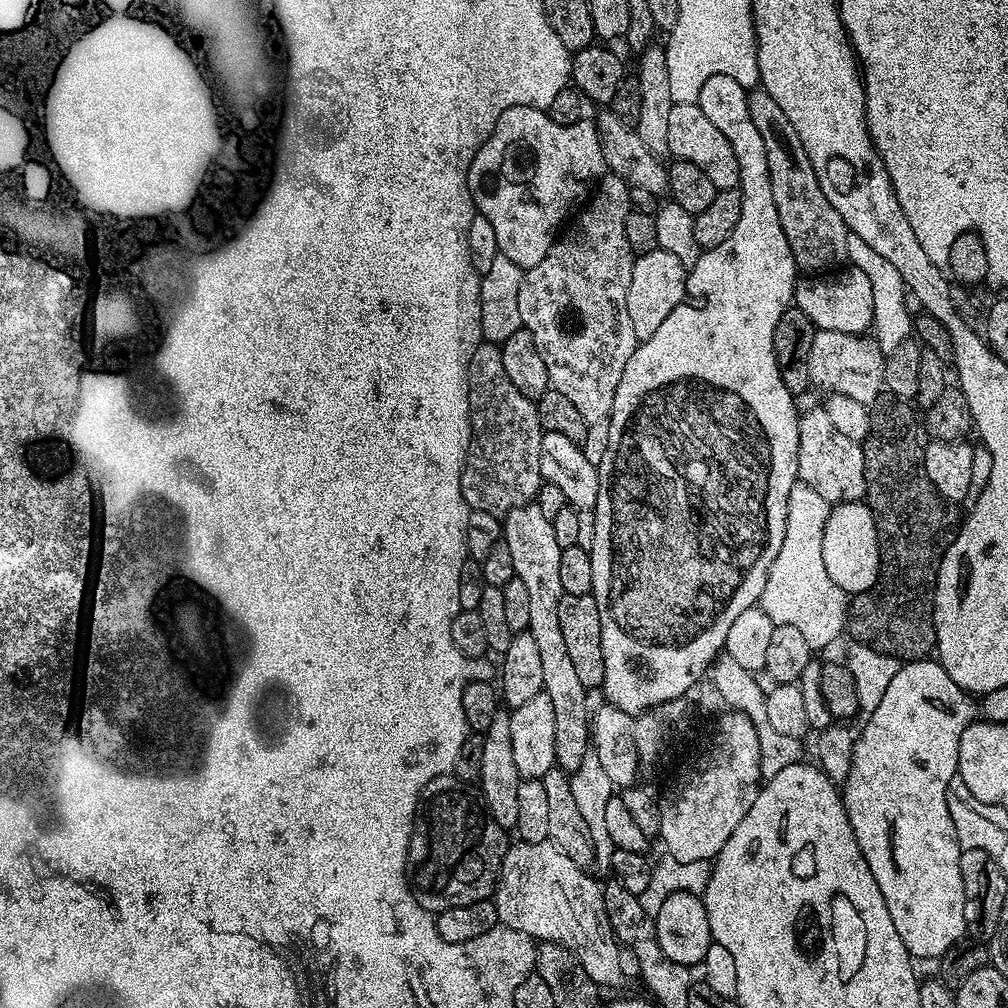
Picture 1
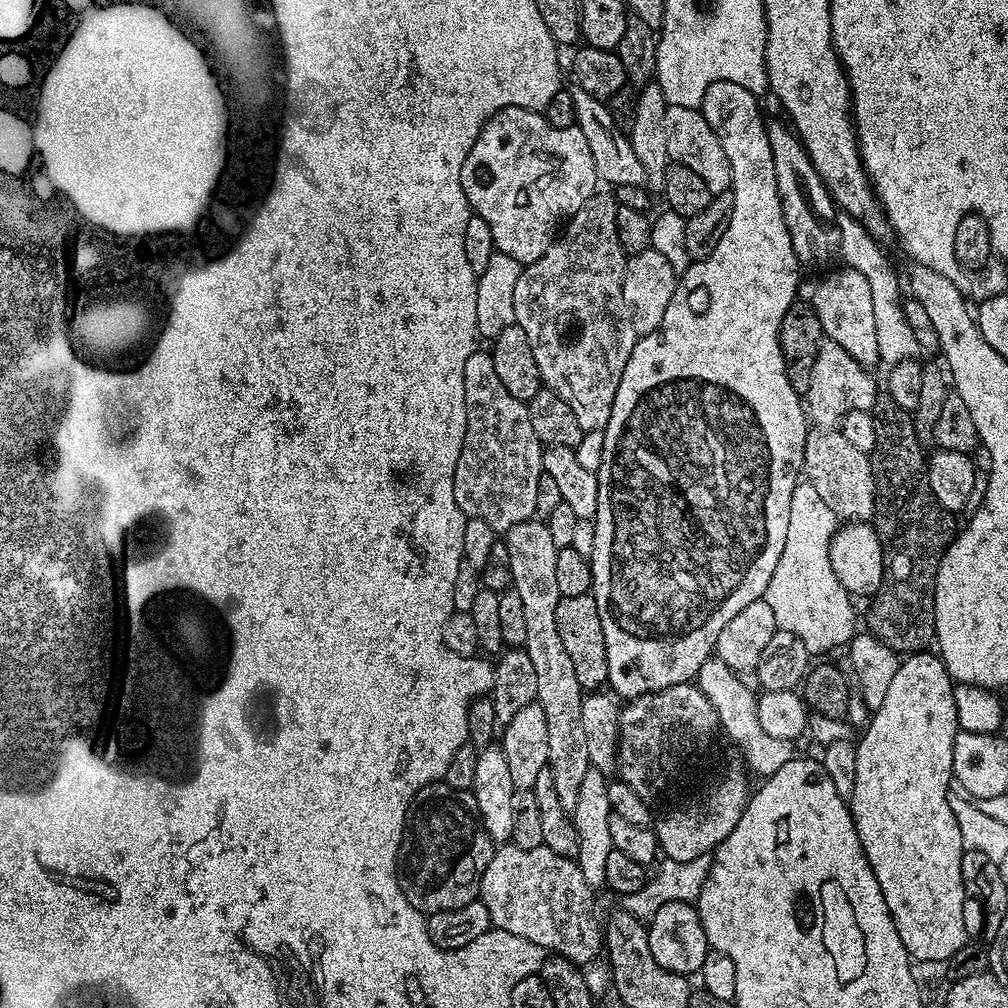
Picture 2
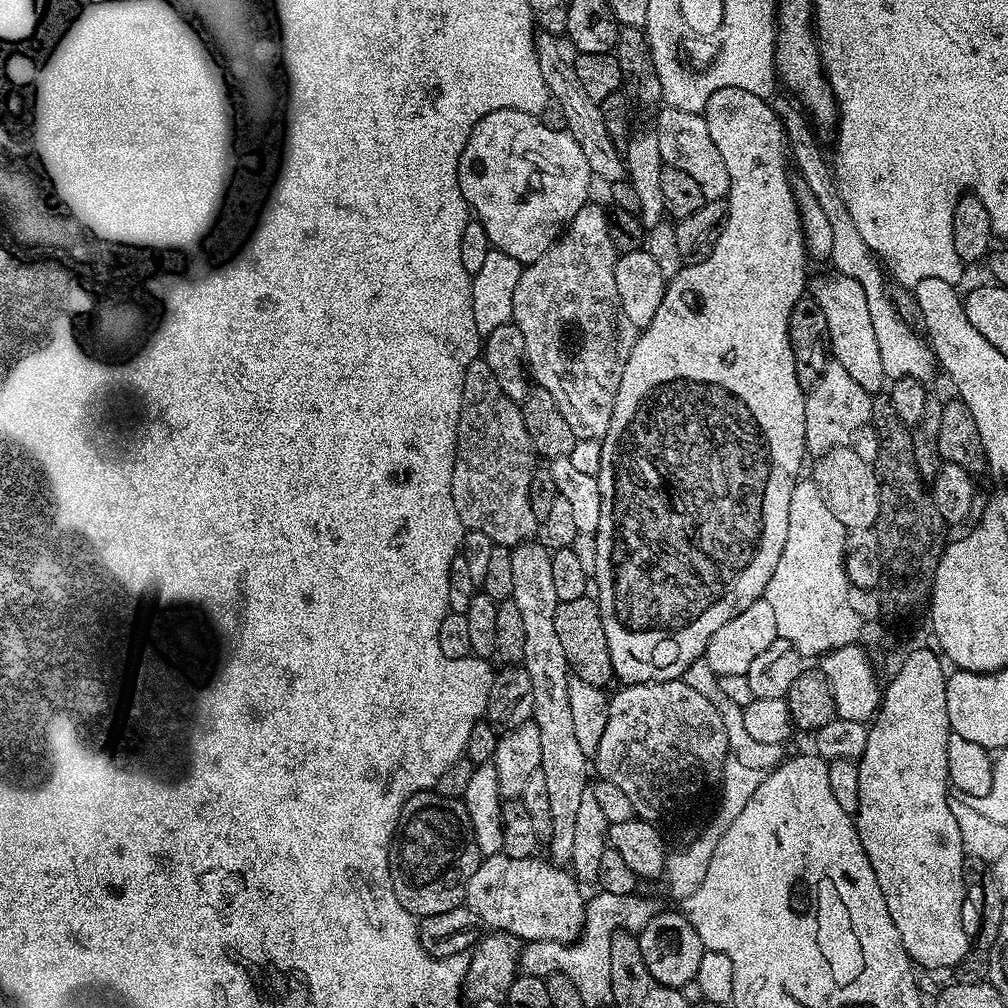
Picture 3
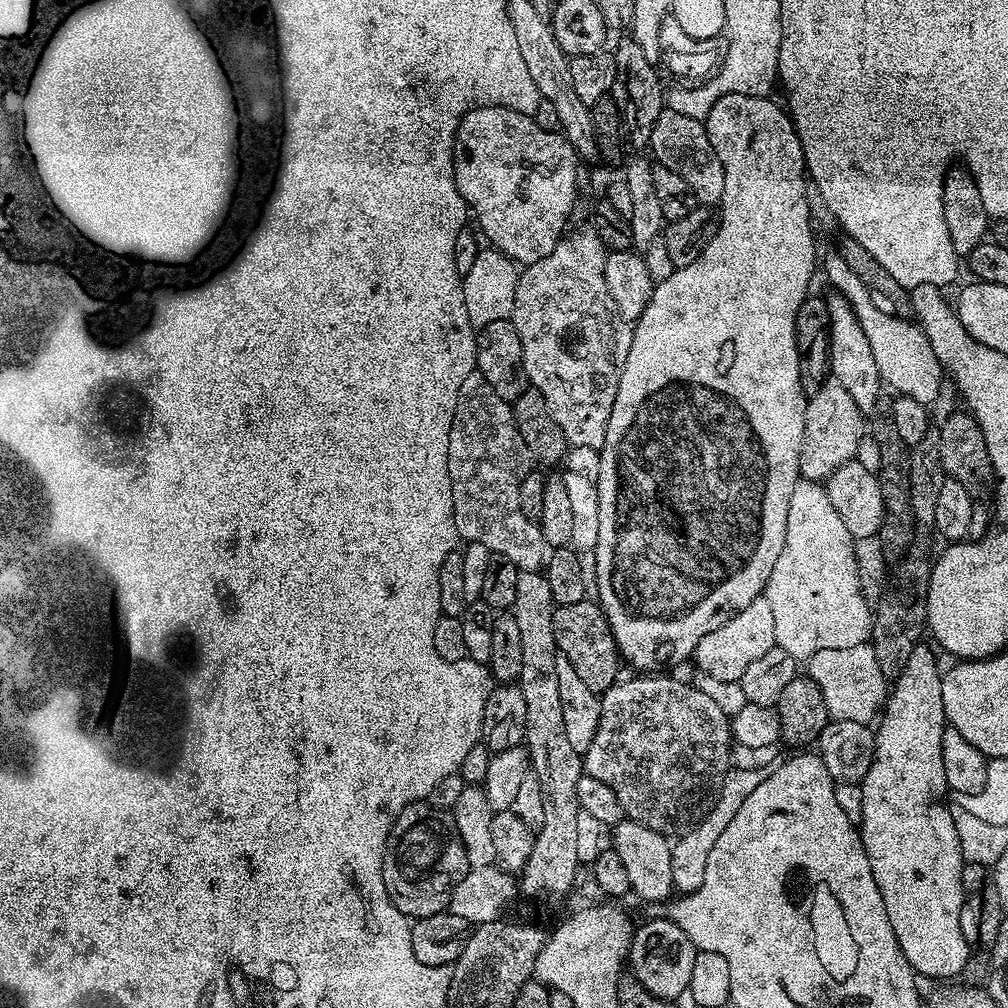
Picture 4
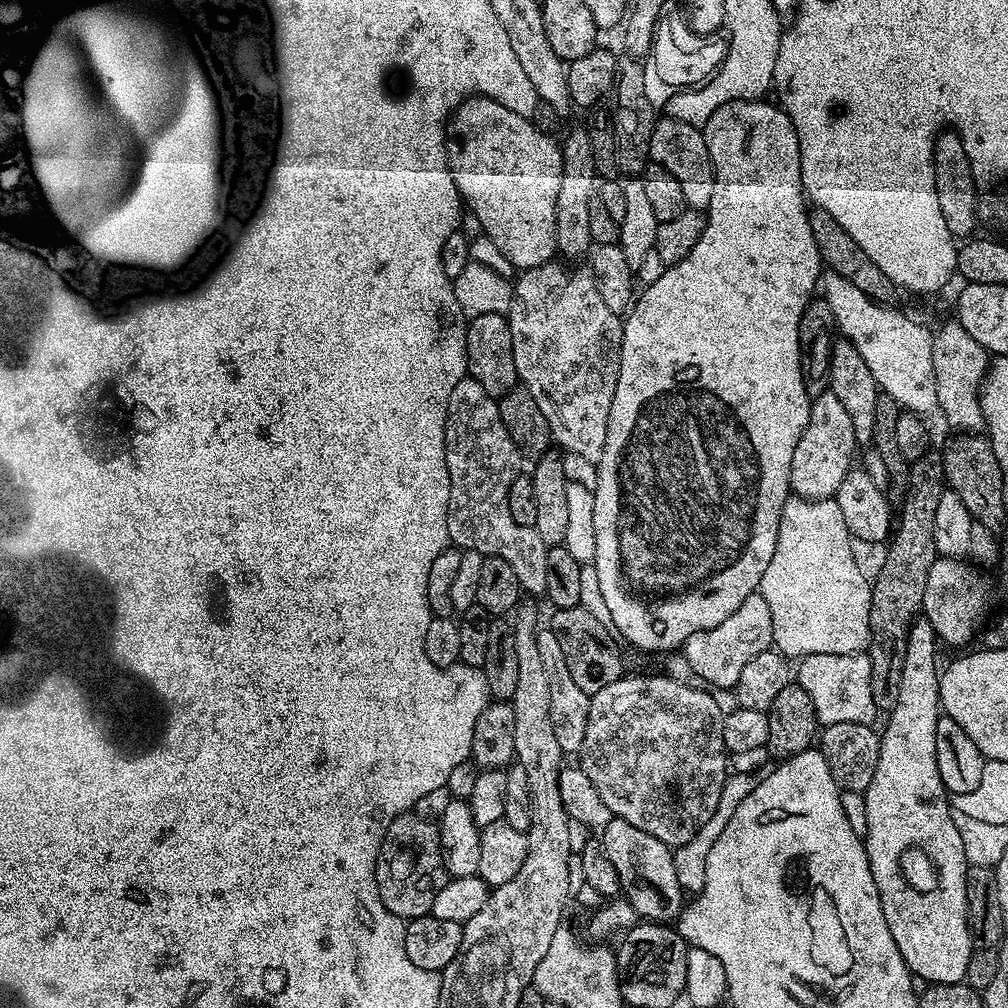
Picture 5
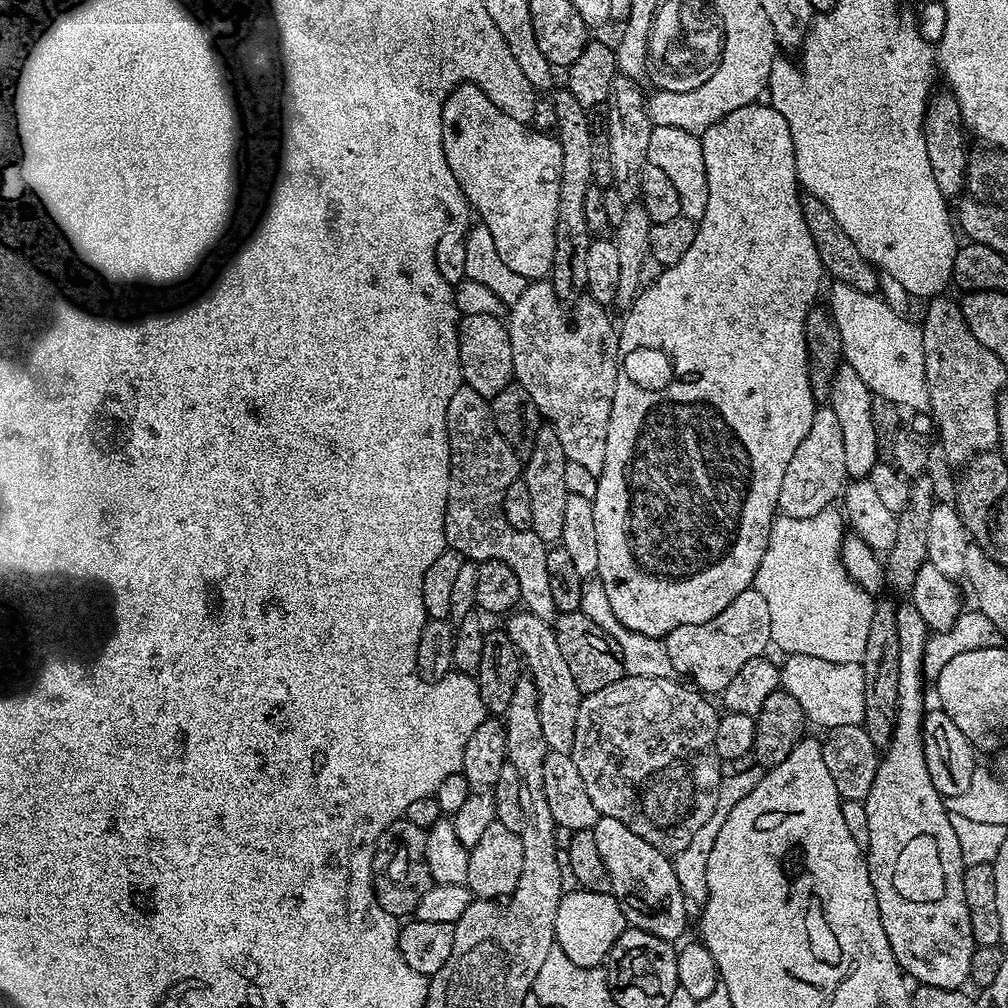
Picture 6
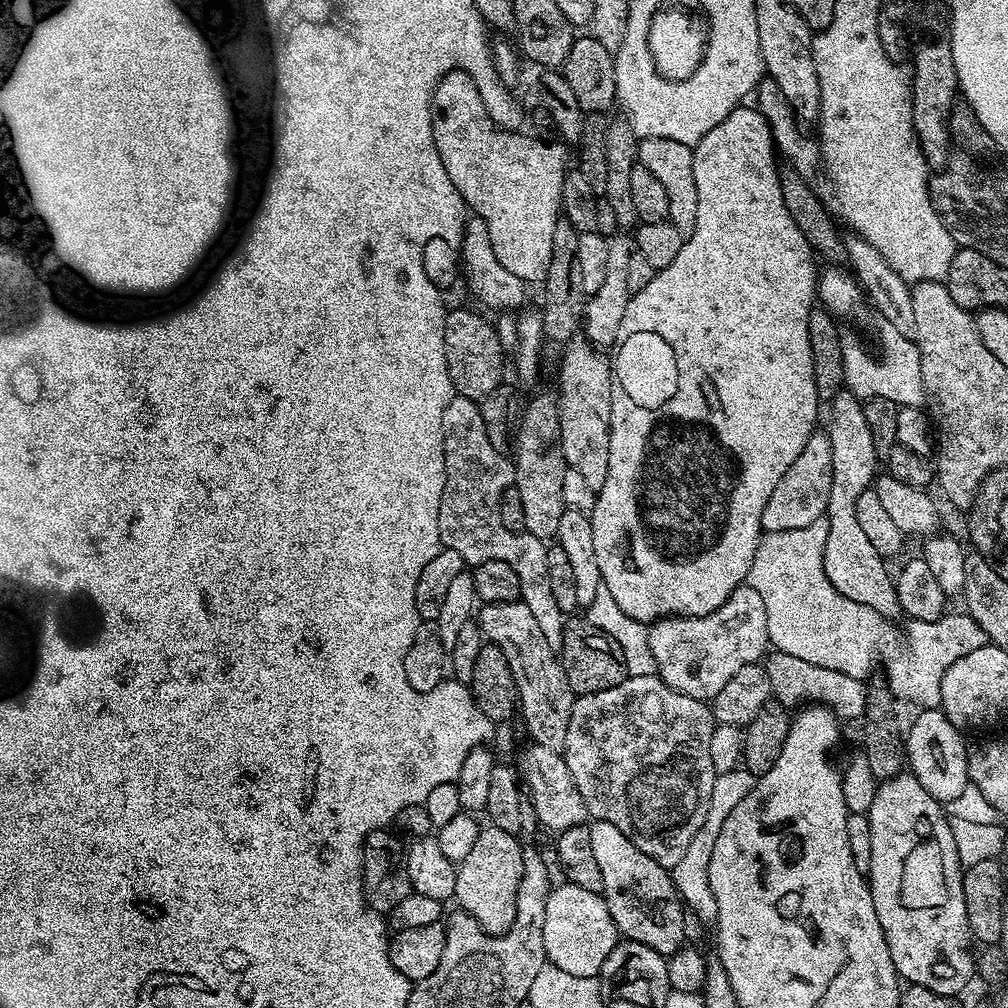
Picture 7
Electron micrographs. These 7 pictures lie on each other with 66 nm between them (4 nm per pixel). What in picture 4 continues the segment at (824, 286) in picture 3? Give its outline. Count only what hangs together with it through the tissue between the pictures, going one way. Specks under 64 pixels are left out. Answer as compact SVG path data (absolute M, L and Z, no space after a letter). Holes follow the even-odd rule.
M832 294L827 297L830 314L830 330L828 331L828 362L830 376L840 384L850 398L860 407L861 412L868 414L880 396L882 381L878 374L878 366L874 363L874 354L870 351L870 342L866 339L866 330L862 330L862 322L858 322L855 310L848 304L846 297Z

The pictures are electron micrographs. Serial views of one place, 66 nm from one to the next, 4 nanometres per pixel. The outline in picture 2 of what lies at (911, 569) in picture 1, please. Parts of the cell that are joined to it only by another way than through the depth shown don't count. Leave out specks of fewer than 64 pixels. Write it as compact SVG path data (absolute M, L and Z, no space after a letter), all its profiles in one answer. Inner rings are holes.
M877 399L870 409L874 422L874 450L870 454L874 486L876 487L876 511L874 527L884 551L884 584L871 597L868 608L870 632L886 646L899 654L925 651L936 639L934 626L934 598L936 597L936 575L946 550L956 539L957 517L948 512L934 498L928 481L928 462L925 445L916 436L916 421L913 413L907 412L893 400Z

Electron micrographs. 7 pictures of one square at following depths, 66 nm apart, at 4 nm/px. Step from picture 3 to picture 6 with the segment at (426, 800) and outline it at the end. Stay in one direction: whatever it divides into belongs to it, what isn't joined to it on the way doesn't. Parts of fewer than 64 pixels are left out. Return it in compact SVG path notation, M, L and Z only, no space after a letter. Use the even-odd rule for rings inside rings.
M403 818L393 822L377 838L372 863L372 885L378 906L382 906L386 914L397 918L411 917L416 911L420 895L429 888L428 865L424 862L425 839L425 829Z

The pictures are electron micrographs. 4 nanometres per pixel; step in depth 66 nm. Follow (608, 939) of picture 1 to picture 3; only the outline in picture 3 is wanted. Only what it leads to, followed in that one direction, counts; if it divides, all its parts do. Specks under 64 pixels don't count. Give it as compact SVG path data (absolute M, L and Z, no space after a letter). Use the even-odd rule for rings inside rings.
M503 854L483 857L474 870L470 882L464 887L466 907L472 911L485 929L506 932L521 942L543 942L553 940L563 944L579 941L584 931L584 909L586 895L580 880L567 867L551 859L536 860L535 855L526 858L510 858Z

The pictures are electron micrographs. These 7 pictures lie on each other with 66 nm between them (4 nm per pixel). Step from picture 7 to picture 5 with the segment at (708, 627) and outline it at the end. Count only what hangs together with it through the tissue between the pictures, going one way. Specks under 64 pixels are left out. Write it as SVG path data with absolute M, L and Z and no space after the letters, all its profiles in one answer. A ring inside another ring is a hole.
M753 590L750 598L730 614L730 618L725 618L723 622L718 622L718 626L710 626L710 630L698 630L698 634L690 634L690 638L682 645L682 653L695 673L706 678L716 687L735 689L738 678L742 675L742 670L746 667L746 662L750 658L758 658L758 654L769 651L773 647L772 643L772 619L770 618L770 606L766 606L766 598L762 598L759 591Z

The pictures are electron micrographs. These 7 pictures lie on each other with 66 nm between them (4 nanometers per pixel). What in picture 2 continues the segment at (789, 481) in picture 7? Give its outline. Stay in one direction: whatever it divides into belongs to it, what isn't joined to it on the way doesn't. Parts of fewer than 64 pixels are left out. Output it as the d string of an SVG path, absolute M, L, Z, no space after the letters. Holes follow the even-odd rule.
M825 339L818 350L814 370L810 370L810 386L806 397L806 415L813 425L832 430L843 421L847 412L869 411L878 399L873 373L863 368L858 361L850 358L842 346Z

